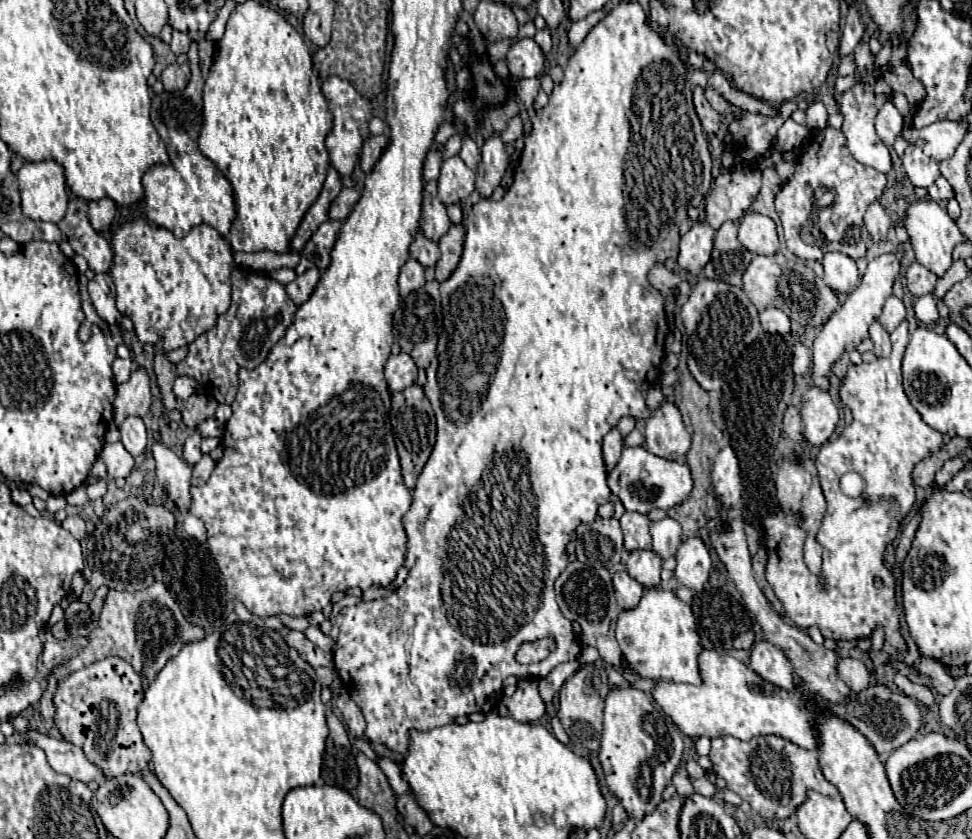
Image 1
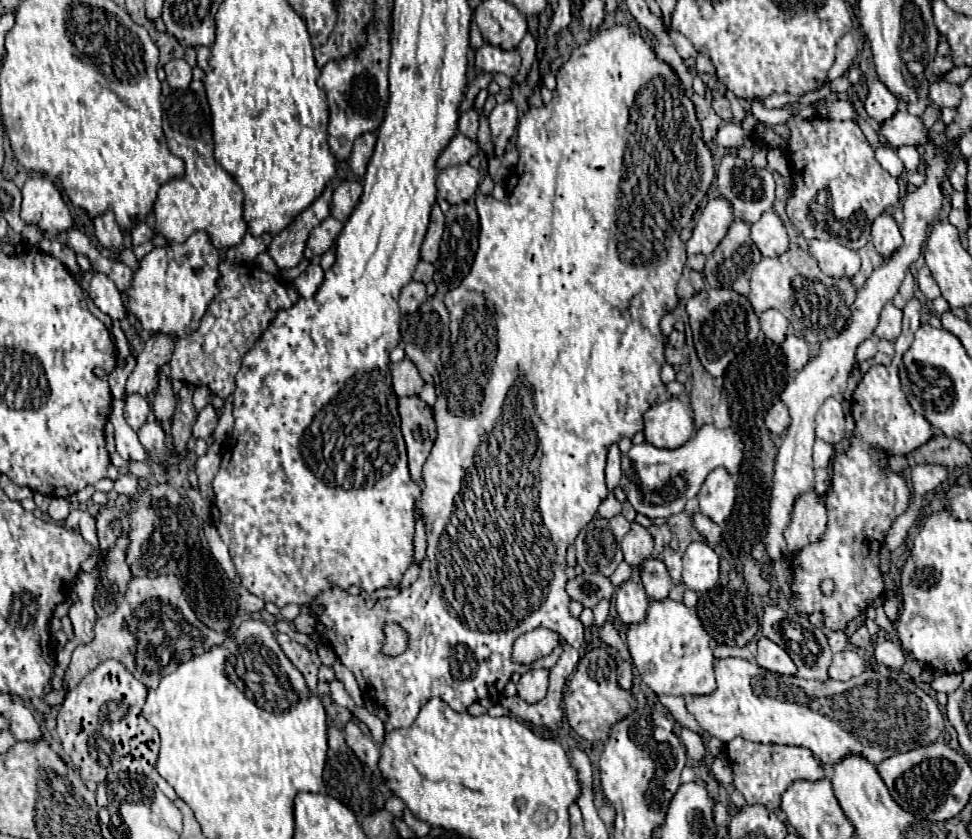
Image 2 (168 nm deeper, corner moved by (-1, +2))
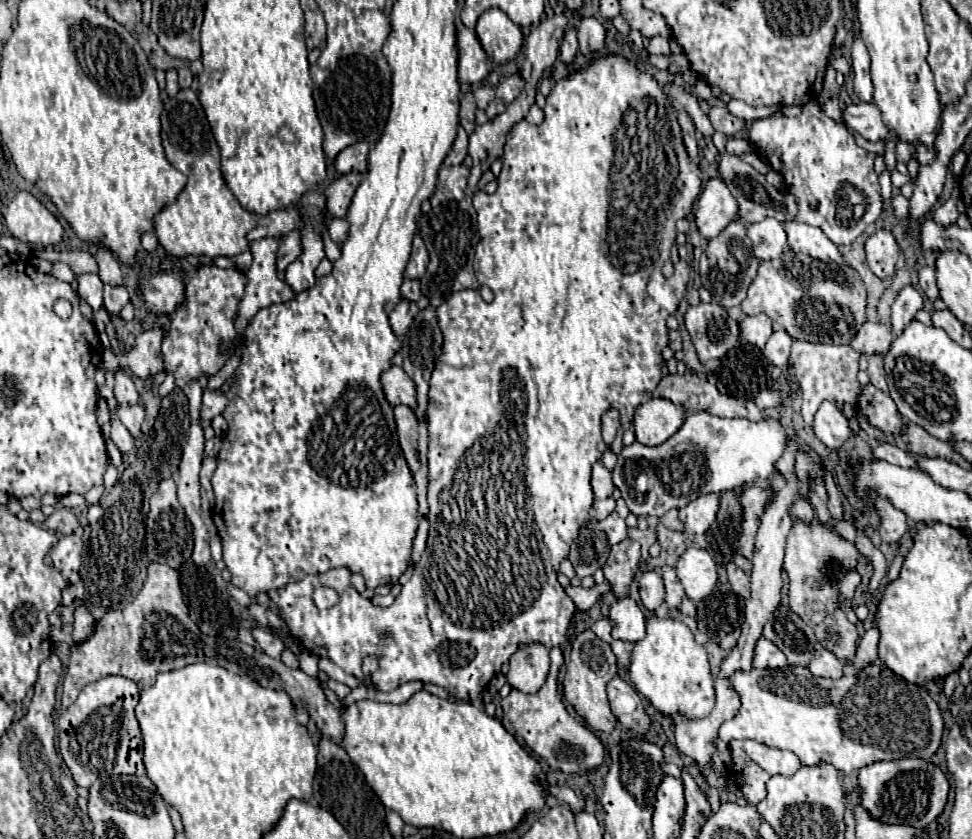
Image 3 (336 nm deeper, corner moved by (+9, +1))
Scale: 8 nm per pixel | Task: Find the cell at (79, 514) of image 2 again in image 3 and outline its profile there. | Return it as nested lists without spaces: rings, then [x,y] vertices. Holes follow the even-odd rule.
[[[59,506],[59,508],[55,508],[55,512],[45,520],[45,526],[47,526],[49,530],[53,530],[55,534],[71,534],[71,532],[75,532],[75,528],[79,526],[79,522],[77,522],[75,514],[73,514],[69,508]]]

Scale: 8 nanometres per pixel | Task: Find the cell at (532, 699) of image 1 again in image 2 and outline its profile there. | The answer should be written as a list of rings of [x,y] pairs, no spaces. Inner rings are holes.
[[[531,669],[523,673],[517,683],[517,695],[531,705],[535,701],[541,701],[547,693],[547,675],[549,675],[547,669]]]

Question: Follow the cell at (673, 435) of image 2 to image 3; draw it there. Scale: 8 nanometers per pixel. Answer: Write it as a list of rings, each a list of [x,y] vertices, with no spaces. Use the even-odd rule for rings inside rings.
[[[651,398],[637,406],[633,428],[637,442],[645,446],[659,446],[671,438],[683,424],[685,412],[665,398]]]

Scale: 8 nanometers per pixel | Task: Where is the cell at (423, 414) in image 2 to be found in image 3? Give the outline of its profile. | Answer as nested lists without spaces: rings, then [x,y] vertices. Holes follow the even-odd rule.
[[[397,406],[395,408],[395,422],[397,422],[397,436],[399,436],[399,444],[403,448],[403,454],[407,458],[407,464],[411,468],[411,472],[417,472],[421,462],[419,462],[419,454],[417,454],[417,418],[413,414],[411,408],[407,406]]]

